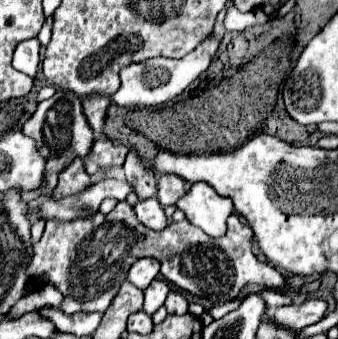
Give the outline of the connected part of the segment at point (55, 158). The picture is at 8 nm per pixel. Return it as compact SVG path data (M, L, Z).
M58 89L54 93L54 97L42 101L34 113L34 117L30 117L24 125L22 125L24 135L32 137L36 141L36 149L40 151L40 155L48 157L46 163L46 171L48 171L48 181L44 183L42 189L52 191L58 183L58 173L62 171L62 167L68 167L76 157L86 157L92 143L94 143L94 133L88 127L88 121L82 113L82 105L76 93L72 91L62 91Z

